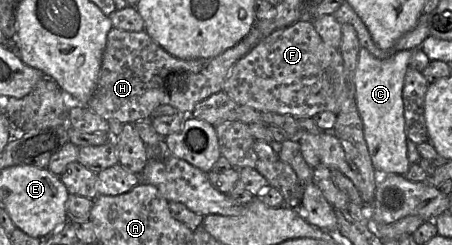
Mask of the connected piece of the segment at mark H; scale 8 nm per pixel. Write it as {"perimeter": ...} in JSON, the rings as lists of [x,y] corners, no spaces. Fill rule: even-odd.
{"perimeter":[[[254,24],[244,39],[218,56],[183,60],[165,51],[145,30],[132,32],[112,27],[107,34],[96,89],[87,107],[105,120],[114,119],[122,124],[149,119],[155,108],[166,104],[176,108],[178,113],[191,115],[199,102],[223,91],[233,65],[261,40],[261,33]]]}

